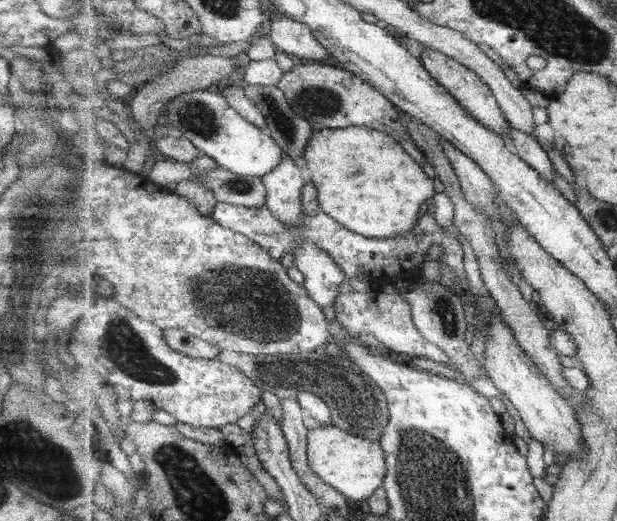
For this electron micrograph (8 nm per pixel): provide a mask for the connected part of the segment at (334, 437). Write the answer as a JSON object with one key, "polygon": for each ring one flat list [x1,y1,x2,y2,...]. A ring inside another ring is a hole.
{"polygon":[[337,426,317,427,308,434,309,465,327,484,351,502,365,501,382,487,388,474,388,462,381,441,371,441]]}

